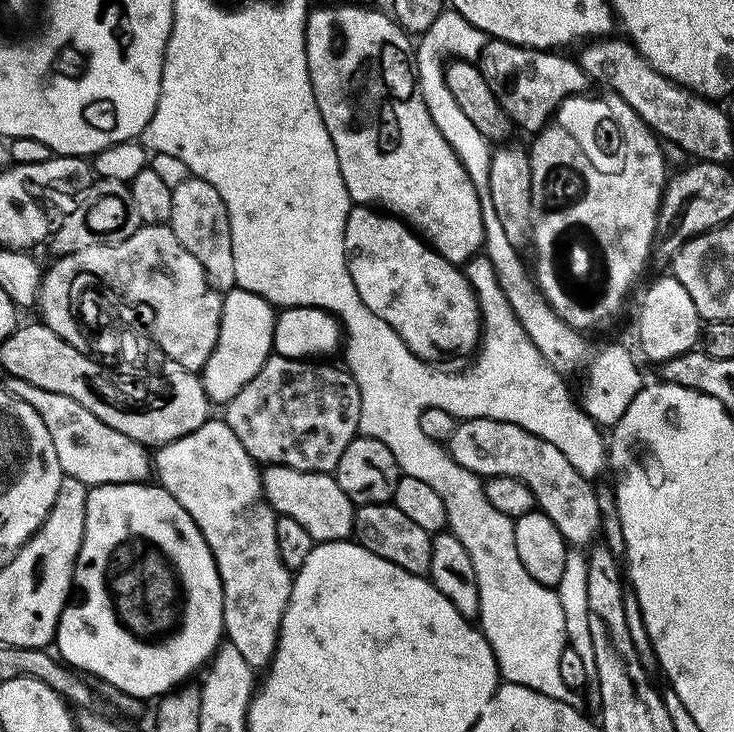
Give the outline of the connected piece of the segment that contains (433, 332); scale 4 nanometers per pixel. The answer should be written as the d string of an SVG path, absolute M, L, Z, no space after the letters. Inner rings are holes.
M354 206L348 211L344 231L344 256L348 260L354 290L406 342L419 360L440 362L443 356L468 356L482 340L482 305L477 289L460 273L461 269L440 256L405 221L372 206Z

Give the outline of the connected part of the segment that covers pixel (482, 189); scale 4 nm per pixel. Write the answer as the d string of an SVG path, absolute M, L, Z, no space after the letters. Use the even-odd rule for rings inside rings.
M445 10L434 18L434 26L426 30L419 37L414 48L414 59L416 61L416 79L418 81L418 95L426 102L426 110L430 110L430 118L434 118L434 126L442 130L442 138L450 142L454 154L462 162L466 174L470 174L470 182L474 182L474 190L478 194L478 202L482 210L482 220L484 222L484 242L487 251L503 253L508 243L508 231L504 228L501 213L494 206L494 198L490 192L490 162L492 161L493 147L490 145L488 137L482 135L478 126L462 114L462 109L458 107L458 102L454 102L454 94L446 86L444 77L445 61L443 58L476 58L486 43L486 37L478 26L474 26L462 14L451 10Z

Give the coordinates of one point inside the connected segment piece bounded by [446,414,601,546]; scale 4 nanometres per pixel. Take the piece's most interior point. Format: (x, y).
(486, 447)

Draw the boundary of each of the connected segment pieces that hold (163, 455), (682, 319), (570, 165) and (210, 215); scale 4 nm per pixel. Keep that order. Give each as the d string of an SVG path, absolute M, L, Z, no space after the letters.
M209 418L198 430L186 434L154 452L154 476L159 487L165 488L194 518L198 530L206 538L222 582L224 595L224 634L227 643L233 644L250 662L254 670L267 669L280 637L282 614L290 602L293 573L284 565L276 533L277 513L264 496L261 469L238 442L238 434L230 430L223 419Z
M660 276L645 290L636 316L636 332L640 335L641 350L655 362L686 354L697 347L702 336L702 321L690 294L686 294L686 286L682 286L676 276Z
M577 94L568 96L556 107L552 119L535 133L530 146L536 150L536 180L540 180L540 184L544 184L544 192L548 192L548 196L552 196L552 200L548 200L548 204L564 204L564 208L560 208L560 216L568 216L568 220L584 220L584 224L592 224L592 228L596 228L596 236L600 236L600 240L604 240L604 248L608 248L608 268L612 268L612 280L608 280L608 288L612 288L612 296L608 296L608 308L612 308L612 304L616 304L616 300L626 300L629 295L628 291L635 286L636 279L643 274L644 267L648 264L648 256L650 260L654 252L654 241L657 239L656 219L660 213L660 199L664 196L666 183L664 152L660 149L661 141L656 133L646 126L646 122L642 122L642 118L638 118L638 114L634 114L634 110L630 110L630 106L626 106L626 102L622 102L622 98L604 94L601 100L595 100L592 94Z
M189 175L182 186L172 189L173 202L167 223L182 246L202 266L208 285L223 294L236 287L234 278L234 250L230 246L230 218L222 202L222 194L210 186L210 182Z

